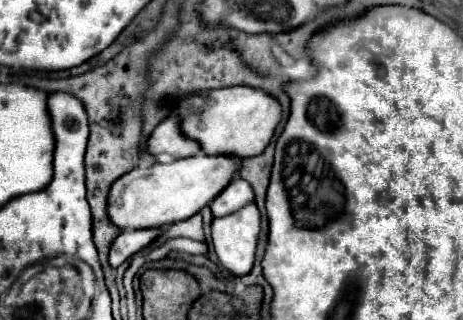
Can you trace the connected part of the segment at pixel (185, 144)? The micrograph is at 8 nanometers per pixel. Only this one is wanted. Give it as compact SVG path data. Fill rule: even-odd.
M167 117L161 121L153 133L147 139L147 151L151 155L171 155L173 159L183 159L183 157L193 157L201 153L201 147L197 147L191 139L185 139L185 135L179 133L179 119L177 117Z

